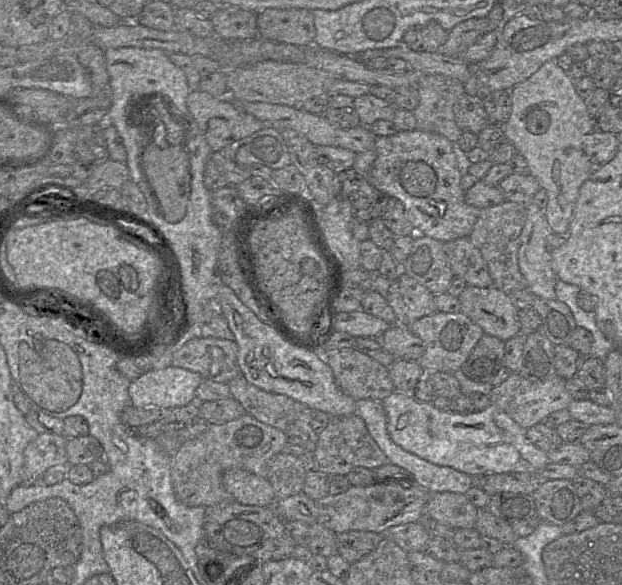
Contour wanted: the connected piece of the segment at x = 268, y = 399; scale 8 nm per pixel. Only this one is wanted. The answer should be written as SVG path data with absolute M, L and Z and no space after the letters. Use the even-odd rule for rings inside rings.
M241 374L228 382L231 397L237 400L245 412L260 422L271 425L283 431L287 437L298 436L305 445L306 450L314 452L318 434L311 427L312 409L286 395L266 392L249 383Z

